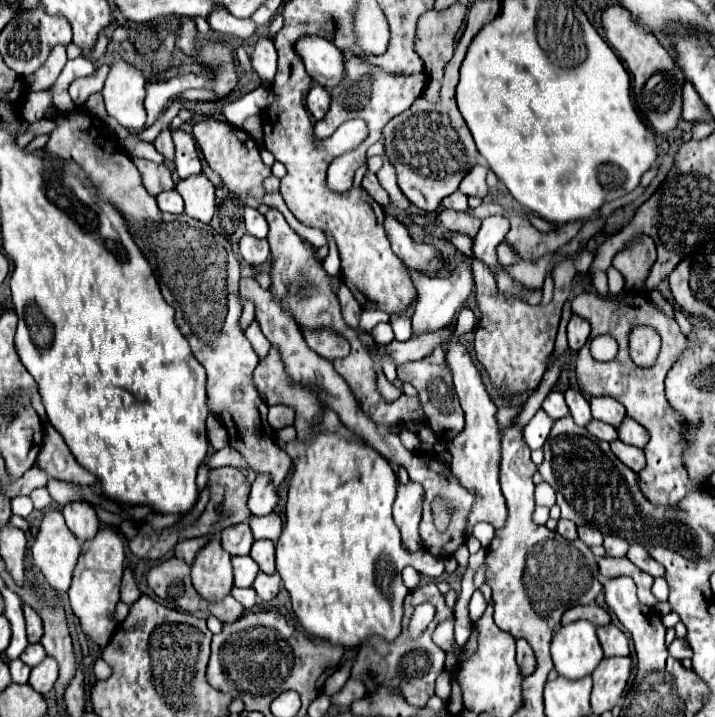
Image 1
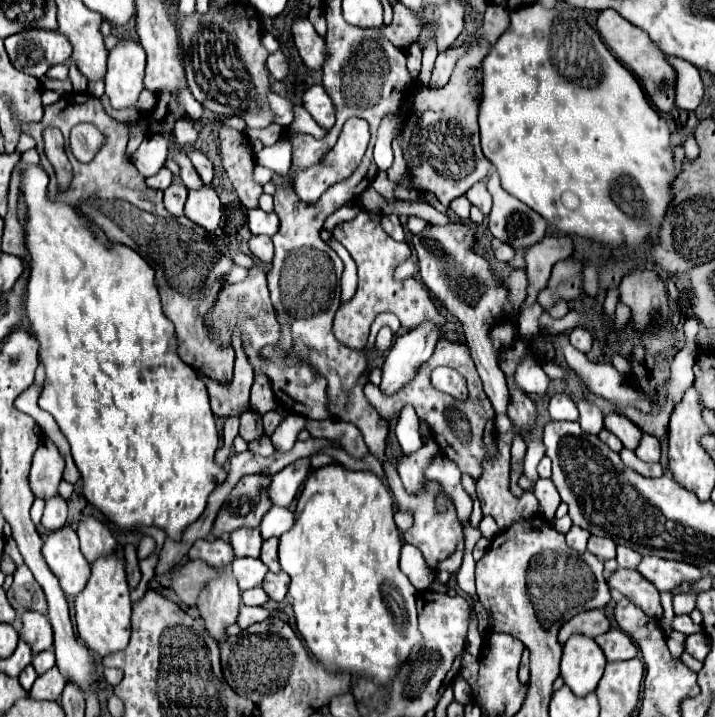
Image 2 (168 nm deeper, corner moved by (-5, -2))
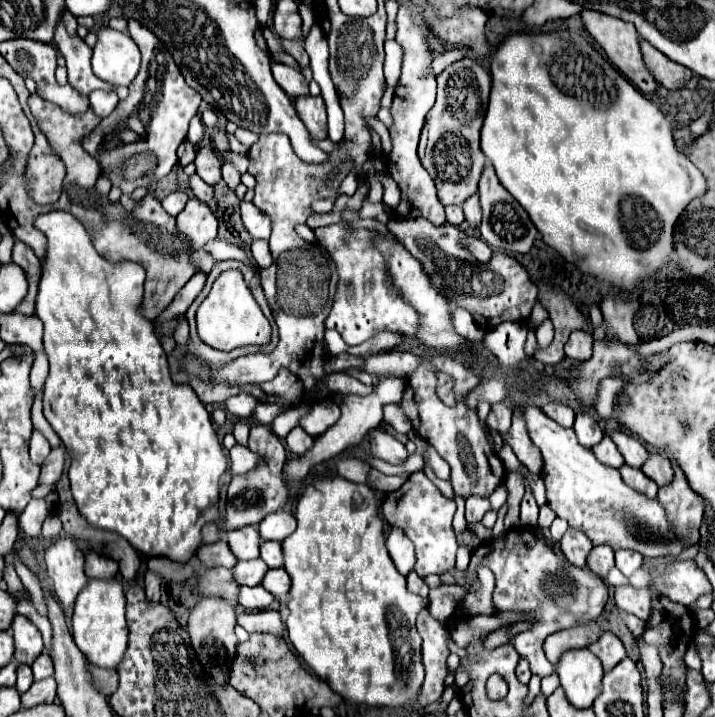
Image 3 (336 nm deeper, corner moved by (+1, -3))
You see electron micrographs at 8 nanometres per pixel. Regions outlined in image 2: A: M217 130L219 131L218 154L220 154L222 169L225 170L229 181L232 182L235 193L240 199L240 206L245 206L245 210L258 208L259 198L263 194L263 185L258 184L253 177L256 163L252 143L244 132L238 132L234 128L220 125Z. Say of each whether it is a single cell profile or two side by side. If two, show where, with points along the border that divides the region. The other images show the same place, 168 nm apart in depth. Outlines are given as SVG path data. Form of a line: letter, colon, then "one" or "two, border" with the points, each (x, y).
A: one

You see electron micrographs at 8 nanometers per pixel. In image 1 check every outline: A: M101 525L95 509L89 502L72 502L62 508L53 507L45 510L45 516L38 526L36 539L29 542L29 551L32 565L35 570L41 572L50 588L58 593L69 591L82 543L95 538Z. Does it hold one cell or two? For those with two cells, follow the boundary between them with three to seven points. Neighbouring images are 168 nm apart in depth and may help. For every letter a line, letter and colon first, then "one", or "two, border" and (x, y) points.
A: two, border (61, 508), (60, 510), (67, 528), (82, 542)

